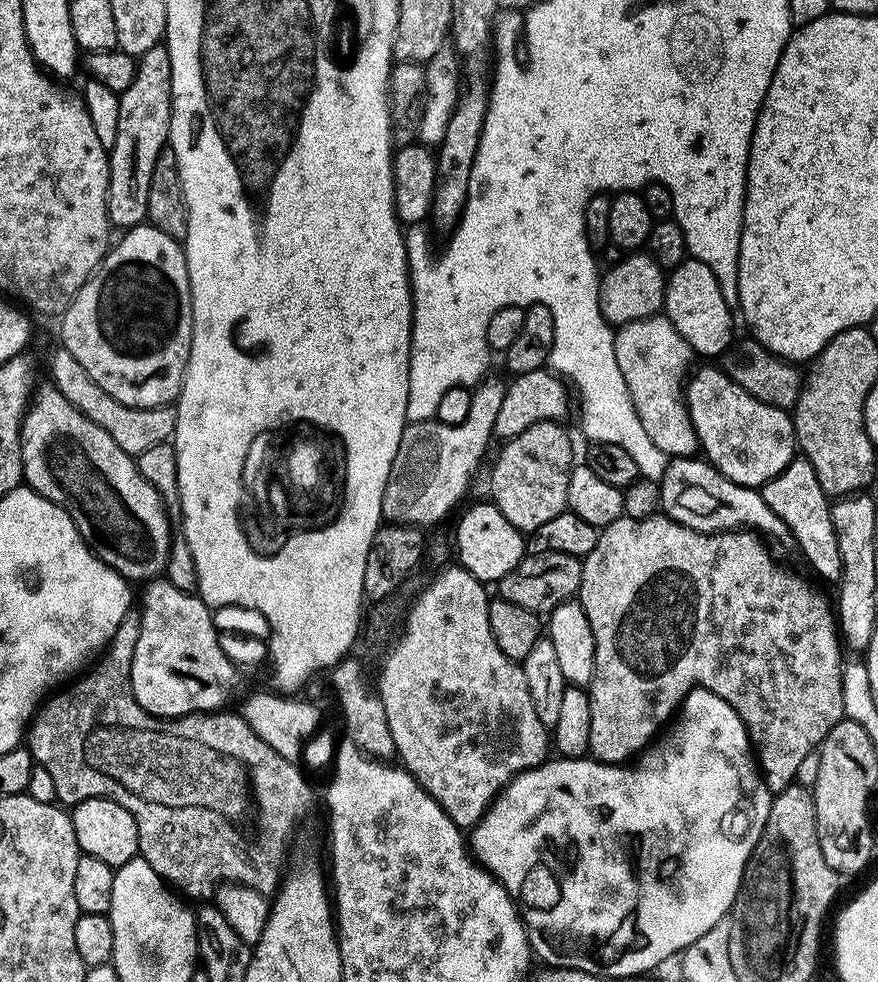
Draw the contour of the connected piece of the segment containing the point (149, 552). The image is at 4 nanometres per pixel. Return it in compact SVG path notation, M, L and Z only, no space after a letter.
M59 387L44 388L32 397L32 402L28 410L27 416L24 417L24 429L22 430L22 462L24 463L24 478L27 487L38 493L42 498L46 498L51 504L57 504L59 508L72 519L74 526L79 530L80 536L88 544L88 547L96 553L106 566L110 566L119 576L123 576L129 582L147 582L163 577L168 570L168 559L172 553L172 541L174 539L173 521L168 519L168 512L164 508L162 498L158 494L158 490L154 490L154 486L150 486L150 482L146 482L146 478L142 478L139 463L133 457L126 454L126 450L122 450L122 446L118 446L118 442L114 442L114 438L110 438L110 434L106 434L106 430L102 430L102 426L98 426L94 422L90 422L90 418L86 418L80 411L65 398L63 391Z

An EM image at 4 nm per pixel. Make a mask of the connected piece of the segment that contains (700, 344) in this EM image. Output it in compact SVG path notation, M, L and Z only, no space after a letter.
M689 258L668 276L664 312L672 323L669 325L678 334L682 334L697 357L723 357L734 343L732 337L734 309L726 302L722 294L722 286L718 286L718 278L714 278L714 270L710 270L710 266L702 262Z

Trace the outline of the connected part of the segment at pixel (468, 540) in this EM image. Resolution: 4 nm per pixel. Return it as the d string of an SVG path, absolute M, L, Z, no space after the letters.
M487 503L474 505L461 518L456 528L456 552L460 555L459 567L474 574L474 578L478 578L485 586L496 586L524 560L526 536L510 524L506 514L502 514L495 503Z

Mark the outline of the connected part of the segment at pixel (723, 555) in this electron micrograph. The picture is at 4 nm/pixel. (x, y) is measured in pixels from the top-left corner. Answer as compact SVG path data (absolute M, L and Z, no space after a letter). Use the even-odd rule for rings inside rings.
M663 514L654 515L648 520L631 520L626 515L621 516L601 531L598 546L588 556L583 557L582 563L584 569L578 603L586 610L586 618L590 618L590 626L594 630L596 639L596 677L590 685L592 709L588 750L591 759L599 760L601 764L627 765L633 758L639 757L661 735L665 725L683 708L684 699L697 688L704 688L708 692L718 694L718 698L730 702L738 718L742 718L748 736L752 739L754 756L768 789L775 794L793 787L797 783L796 775L801 763L811 752L817 751L830 734L830 730L834 730L834 726L838 726L846 718L844 656L840 653L842 639L838 616L834 610L832 613L831 606L802 577L779 568L775 558L768 553L767 546L752 533L752 530L707 536L690 530L685 524L669 520ZM766 610L772 610L772 620L770 620L772 624L768 624L768 620L762 618Z

